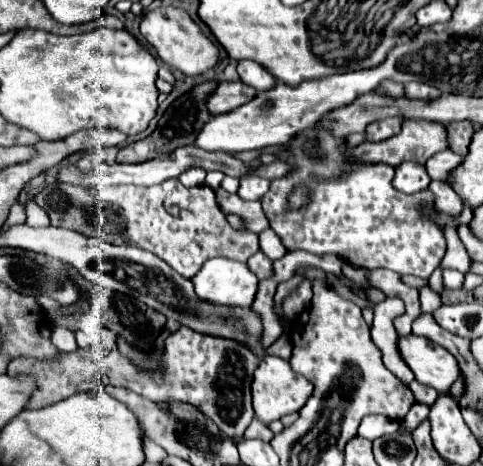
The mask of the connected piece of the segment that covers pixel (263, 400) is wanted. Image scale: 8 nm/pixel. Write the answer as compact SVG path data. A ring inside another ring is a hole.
M266 355L256 373L254 373L254 381L252 381L252 399L254 399L254 411L256 411L256 417L264 423L270 423L274 419L280 419L288 413L294 413L294 411L300 411L302 405L308 401L312 393L312 385L310 381L306 381L306 377L298 375L292 371L290 363L282 357L272 357L272 355Z

